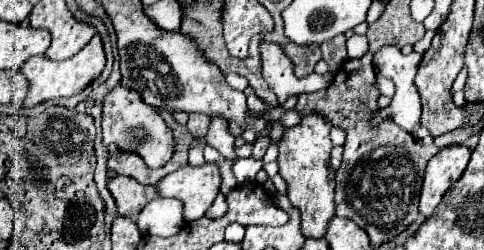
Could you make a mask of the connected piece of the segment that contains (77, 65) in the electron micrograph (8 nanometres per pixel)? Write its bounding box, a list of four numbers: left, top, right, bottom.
[21,36,105,108]

